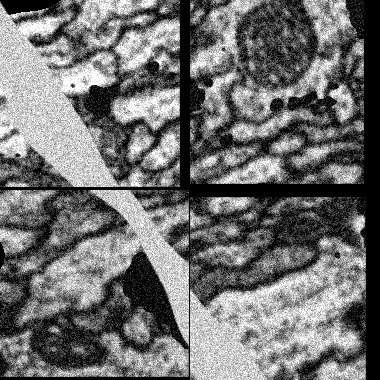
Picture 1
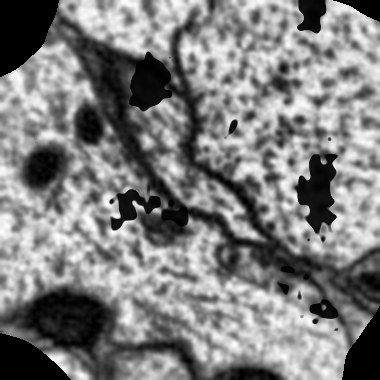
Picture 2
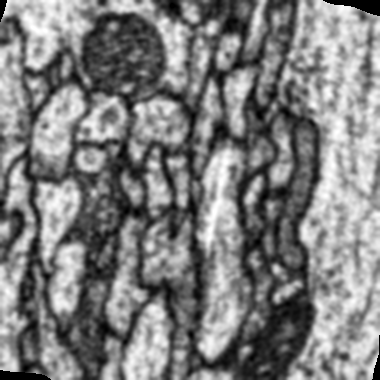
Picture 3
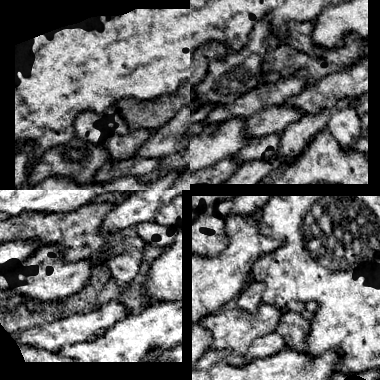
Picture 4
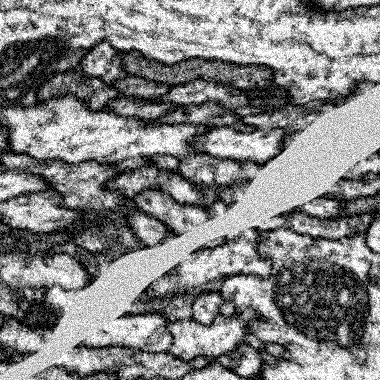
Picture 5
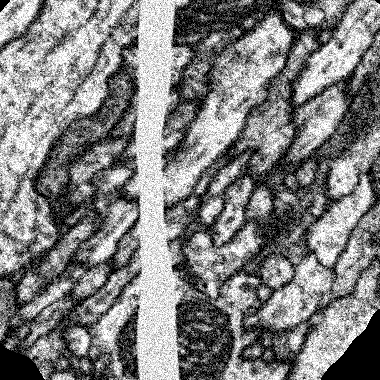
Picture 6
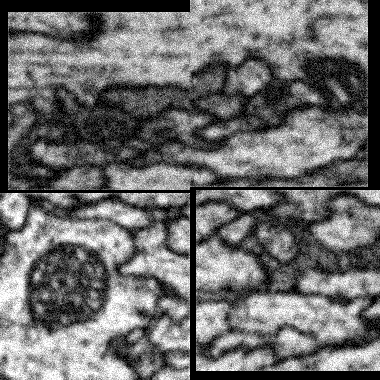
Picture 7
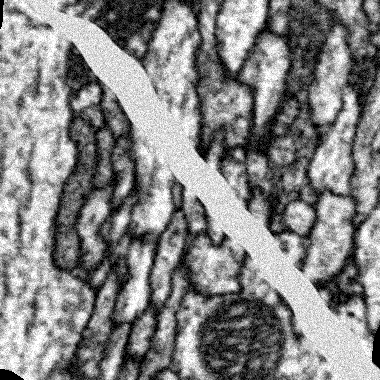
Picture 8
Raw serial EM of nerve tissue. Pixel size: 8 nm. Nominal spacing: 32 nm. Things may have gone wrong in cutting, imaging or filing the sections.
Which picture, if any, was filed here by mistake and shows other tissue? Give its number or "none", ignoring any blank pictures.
2

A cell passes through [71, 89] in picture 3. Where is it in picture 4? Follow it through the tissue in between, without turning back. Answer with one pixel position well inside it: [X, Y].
[234, 330]

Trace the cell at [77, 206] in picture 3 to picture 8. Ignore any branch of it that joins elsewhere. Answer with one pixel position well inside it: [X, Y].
[331, 164]

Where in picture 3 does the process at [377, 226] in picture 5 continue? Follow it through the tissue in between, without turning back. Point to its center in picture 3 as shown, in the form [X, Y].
[192, 14]

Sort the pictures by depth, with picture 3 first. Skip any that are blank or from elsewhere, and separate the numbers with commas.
3, 8, 6, 5, 1, 7, 4

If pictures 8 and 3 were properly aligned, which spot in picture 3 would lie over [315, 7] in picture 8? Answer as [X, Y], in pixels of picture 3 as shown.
[81, 360]

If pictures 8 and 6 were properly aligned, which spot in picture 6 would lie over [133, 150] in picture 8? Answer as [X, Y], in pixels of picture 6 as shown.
[186, 124]

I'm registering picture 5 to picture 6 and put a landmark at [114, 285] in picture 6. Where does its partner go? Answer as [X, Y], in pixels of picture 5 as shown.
[313, 224]

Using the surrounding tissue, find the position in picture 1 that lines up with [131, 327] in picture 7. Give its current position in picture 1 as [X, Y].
[202, 24]

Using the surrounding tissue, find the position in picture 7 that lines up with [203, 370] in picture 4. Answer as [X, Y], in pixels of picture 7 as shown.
[252, 346]

